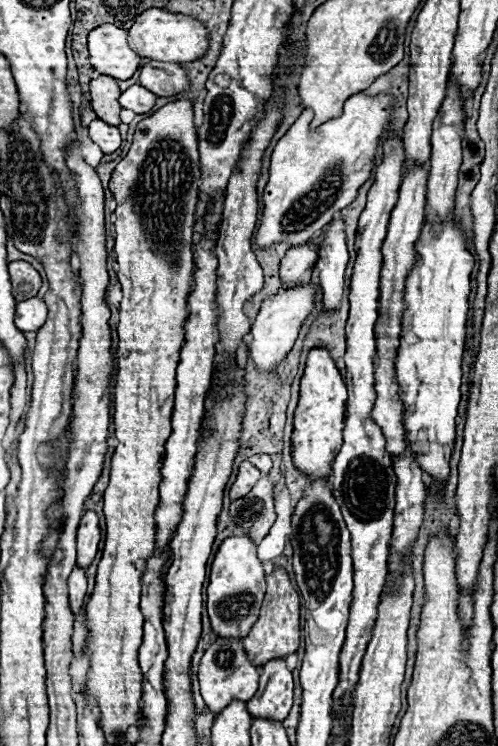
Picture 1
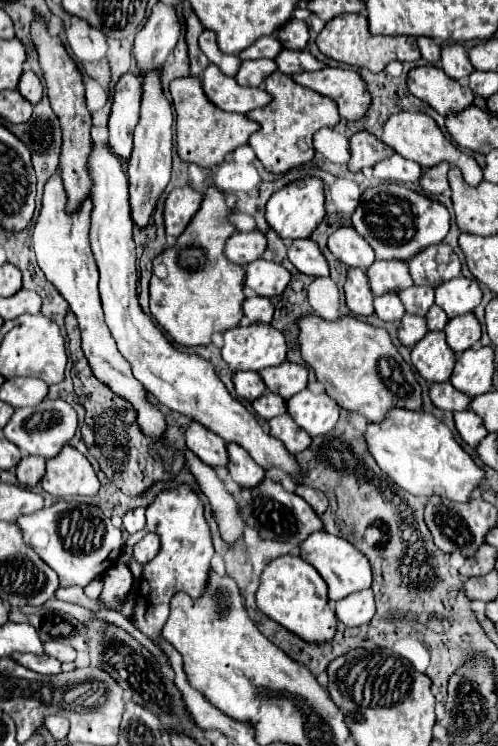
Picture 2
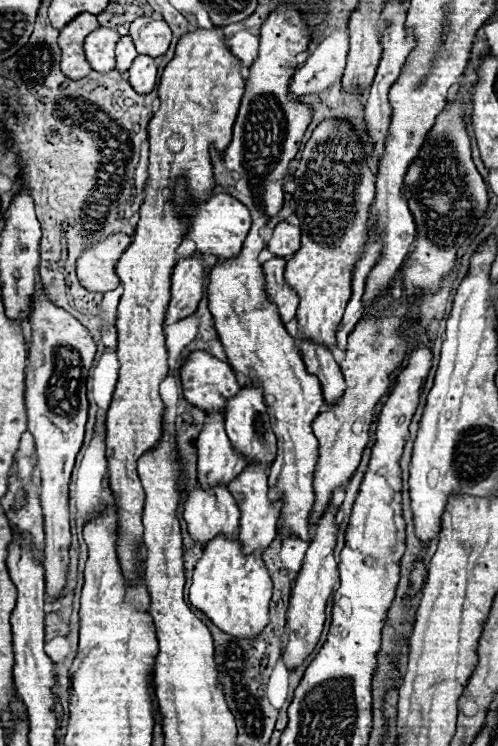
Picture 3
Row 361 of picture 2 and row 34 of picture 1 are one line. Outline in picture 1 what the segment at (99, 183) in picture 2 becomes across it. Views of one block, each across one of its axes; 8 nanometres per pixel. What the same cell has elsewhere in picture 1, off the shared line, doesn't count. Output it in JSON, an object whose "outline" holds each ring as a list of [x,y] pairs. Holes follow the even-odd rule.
{"outline":[[[150,8],[142,12],[128,30],[128,46],[142,58],[160,62],[188,62],[204,56],[208,48],[208,32],[196,18],[170,14],[162,8]]]}

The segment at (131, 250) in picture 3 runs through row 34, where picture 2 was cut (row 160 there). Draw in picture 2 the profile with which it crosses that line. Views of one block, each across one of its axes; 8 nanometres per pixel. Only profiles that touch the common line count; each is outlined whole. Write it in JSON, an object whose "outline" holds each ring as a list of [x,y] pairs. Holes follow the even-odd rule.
{"outline":[[[178,78],[170,82],[170,94],[176,110],[176,146],[178,156],[200,168],[212,168],[224,160],[226,154],[234,152],[238,146],[248,144],[250,134],[258,132],[258,124],[250,122],[244,114],[230,114],[216,108],[204,94],[198,78]]]}

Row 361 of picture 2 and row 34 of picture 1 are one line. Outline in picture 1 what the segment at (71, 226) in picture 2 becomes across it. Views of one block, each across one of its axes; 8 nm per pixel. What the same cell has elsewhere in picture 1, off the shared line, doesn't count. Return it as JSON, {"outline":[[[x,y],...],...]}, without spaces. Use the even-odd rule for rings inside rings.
{"outline":[[[102,24],[88,34],[88,52],[94,70],[116,80],[128,80],[138,70],[140,58],[128,48],[126,36],[126,30],[114,24]]]}

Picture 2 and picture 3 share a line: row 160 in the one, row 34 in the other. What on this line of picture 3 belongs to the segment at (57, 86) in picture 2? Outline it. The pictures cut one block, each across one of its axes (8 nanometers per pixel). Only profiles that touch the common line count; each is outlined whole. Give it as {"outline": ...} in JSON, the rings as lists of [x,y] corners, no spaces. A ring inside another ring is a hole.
{"outline":[[[82,12],[78,14],[70,24],[66,24],[60,30],[60,50],[62,50],[62,62],[60,62],[60,70],[70,78],[70,80],[80,80],[84,76],[88,76],[92,72],[90,64],[84,58],[84,38],[98,28],[98,20],[94,14]]]}

